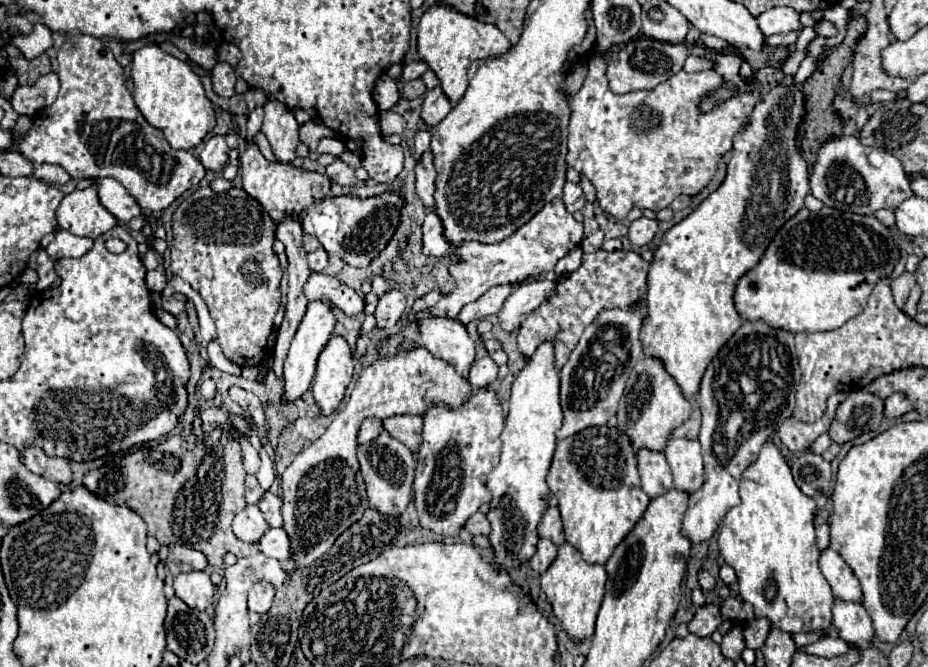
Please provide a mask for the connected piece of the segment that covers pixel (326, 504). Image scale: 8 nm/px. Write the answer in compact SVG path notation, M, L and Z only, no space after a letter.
M426 348L398 352L390 358L378 358L358 378L348 404L338 412L328 430L312 442L282 474L282 518L284 530L292 540L292 560L298 568L308 566L326 554L334 540L358 522L368 508L366 484L360 478L356 460L356 434L364 418L390 418L396 414L424 416L432 402L460 406L472 394L468 380L456 374L454 366L442 358L434 358Z

